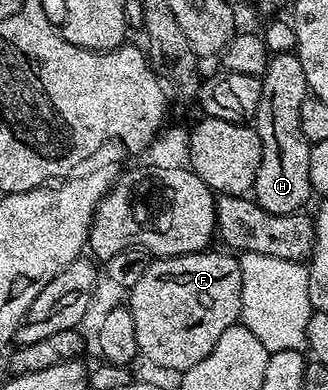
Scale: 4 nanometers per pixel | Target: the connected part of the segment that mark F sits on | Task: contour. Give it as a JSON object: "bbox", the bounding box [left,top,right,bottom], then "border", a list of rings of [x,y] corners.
{"bbox":[127,250,241,374],"border":[[[225,250],[213,251],[154,259],[143,278],[139,278],[139,282],[135,282],[135,286],[127,292],[127,307],[131,310],[131,318],[135,318],[135,342],[138,353],[161,368],[170,368],[174,374],[185,372],[191,366],[195,366],[195,362],[203,362],[203,358],[207,358],[207,354],[215,350],[219,334],[223,334],[227,326],[238,323],[241,318],[240,259]]]}

